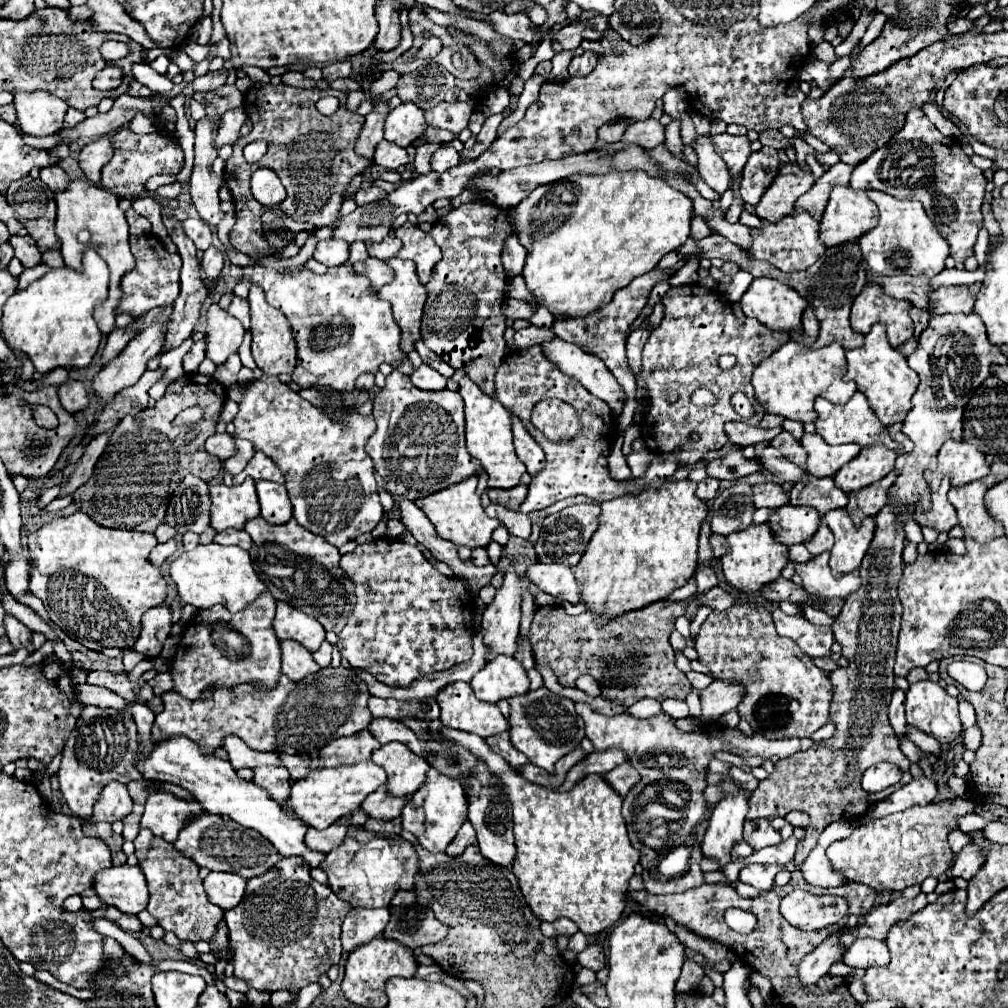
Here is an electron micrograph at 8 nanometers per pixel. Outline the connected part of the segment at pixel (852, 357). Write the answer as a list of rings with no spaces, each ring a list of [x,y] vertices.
[[[876,323],[872,325],[872,331],[866,335],[866,343],[860,349],[846,351],[848,359],[848,373],[846,377],[852,379],[858,385],[858,391],[868,397],[870,407],[874,409],[876,417],[882,421],[884,427],[890,427],[898,421],[904,421],[906,413],[912,409],[912,395],[920,383],[918,373],[908,367],[906,357],[898,353],[894,347],[890,347],[886,335],[884,335],[884,325]]]

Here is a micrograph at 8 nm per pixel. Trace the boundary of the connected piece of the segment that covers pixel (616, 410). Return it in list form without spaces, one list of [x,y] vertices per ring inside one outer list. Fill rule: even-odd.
[[[558,337],[542,345],[548,359],[552,359],[552,363],[556,363],[560,371],[580,381],[594,397],[608,403],[616,417],[620,417],[626,403],[626,393],[616,383],[616,379],[612,379],[612,373],[606,369],[602,359],[580,351],[580,347],[576,347],[574,343],[564,343]]]

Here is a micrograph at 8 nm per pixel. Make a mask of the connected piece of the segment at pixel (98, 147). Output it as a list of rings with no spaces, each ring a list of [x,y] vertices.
[[[104,135],[98,141],[82,147],[80,157],[78,157],[78,165],[80,165],[82,173],[94,185],[100,185],[100,171],[112,159],[112,155],[114,155],[114,151],[112,151],[112,145],[110,145],[110,137]]]

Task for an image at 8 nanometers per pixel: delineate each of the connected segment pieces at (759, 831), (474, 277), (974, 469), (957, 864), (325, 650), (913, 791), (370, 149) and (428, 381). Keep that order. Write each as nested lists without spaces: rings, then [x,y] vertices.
[[[754,819],[744,823],[744,841],[752,849],[764,849],[780,843],[780,833],[770,825],[768,819]]]
[[[484,201],[450,209],[430,229],[444,257],[436,263],[426,285],[428,301],[422,317],[422,341],[454,369],[462,369],[490,397],[496,395],[494,375],[506,355],[506,319],[502,315],[506,273],[500,253],[510,233],[514,233],[514,227],[506,221],[502,209]]]
[[[948,441],[938,453],[938,469],[934,473],[926,473],[926,483],[930,491],[936,491],[940,487],[942,477],[948,475],[952,487],[962,487],[986,477],[988,473],[990,465],[986,463],[982,451],[964,441]]]
[[[976,843],[968,845],[962,849],[962,853],[954,859],[952,865],[952,877],[962,877],[962,879],[972,879],[980,867],[984,865],[984,851],[980,847],[976,847]]]
[[[324,641],[322,647],[314,653],[314,659],[320,667],[330,667],[330,655],[332,655],[332,645],[328,641]]]
[[[920,777],[920,779],[912,779],[908,785],[896,789],[890,797],[886,797],[884,801],[876,803],[870,807],[870,817],[882,819],[890,813],[896,811],[904,811],[912,805],[928,805],[936,799],[936,783],[934,779],[928,777]]]
[[[374,97],[376,105],[370,115],[366,115],[366,123],[356,139],[356,153],[360,157],[372,159],[376,145],[382,141],[384,135],[384,119],[386,119],[386,103],[380,101],[380,97]]]
[[[420,365],[412,375],[410,375],[412,383],[418,387],[418,389],[426,389],[426,391],[432,391],[432,389],[444,389],[446,387],[446,377],[442,377],[438,371],[434,371],[430,365]]]

